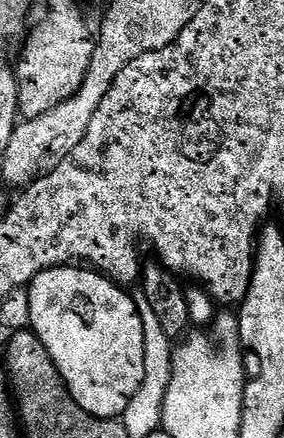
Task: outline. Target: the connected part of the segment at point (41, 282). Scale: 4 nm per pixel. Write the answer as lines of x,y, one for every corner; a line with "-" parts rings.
79,265
37,273
26,288
30,330
49,349
73,401
102,419
122,417
145,377
145,329
134,298
123,291
106,275

